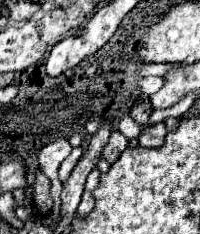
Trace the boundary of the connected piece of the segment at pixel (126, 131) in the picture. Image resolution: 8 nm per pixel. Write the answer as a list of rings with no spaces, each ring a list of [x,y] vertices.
[[[123,115],[121,121],[119,121],[119,133],[123,133],[127,139],[135,139],[141,135],[141,131],[145,129],[147,125],[141,125],[141,123],[135,123],[129,115]]]

